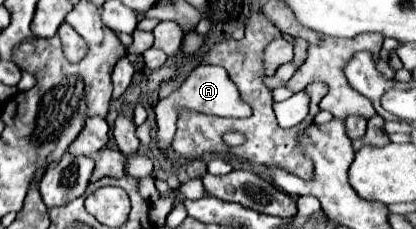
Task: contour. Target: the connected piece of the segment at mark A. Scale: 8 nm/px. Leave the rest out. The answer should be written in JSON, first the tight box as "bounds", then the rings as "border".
{"bounds":[155,65,251,151],"border":[[[199,65],[199,67],[195,67],[191,71],[191,75],[181,83],[179,89],[175,89],[165,99],[157,101],[157,105],[155,105],[157,145],[159,145],[161,151],[167,151],[171,147],[171,141],[173,141],[173,135],[175,135],[175,121],[177,121],[181,109],[190,109],[221,117],[249,117],[251,115],[249,105],[239,97],[239,91],[235,89],[235,83],[229,81],[225,69],[215,67],[215,65]]]}

